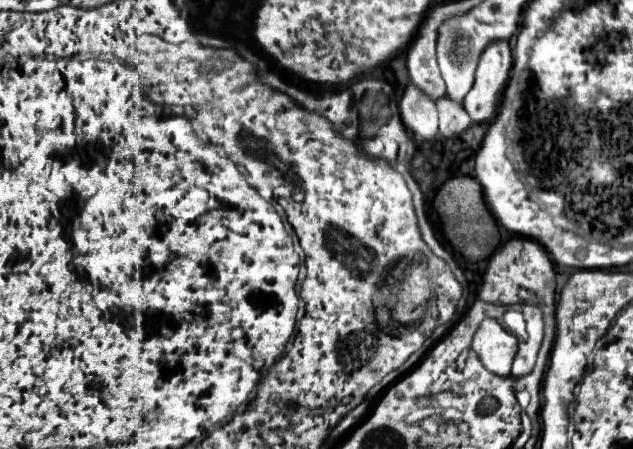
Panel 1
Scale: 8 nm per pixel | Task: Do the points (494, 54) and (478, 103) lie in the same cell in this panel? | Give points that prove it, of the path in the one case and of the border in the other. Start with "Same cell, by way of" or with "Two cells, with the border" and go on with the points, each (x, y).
Same cell, by way of (489, 91)

